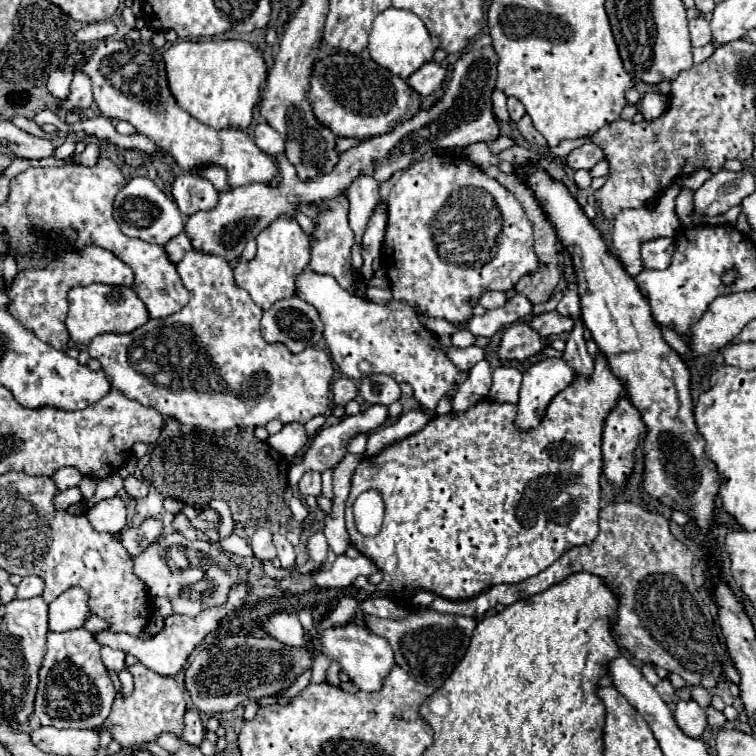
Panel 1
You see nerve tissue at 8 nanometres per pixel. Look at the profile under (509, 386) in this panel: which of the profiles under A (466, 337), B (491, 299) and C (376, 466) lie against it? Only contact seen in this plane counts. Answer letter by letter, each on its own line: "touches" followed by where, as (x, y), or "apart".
A: apart
B: apart
C: touches (501, 402)

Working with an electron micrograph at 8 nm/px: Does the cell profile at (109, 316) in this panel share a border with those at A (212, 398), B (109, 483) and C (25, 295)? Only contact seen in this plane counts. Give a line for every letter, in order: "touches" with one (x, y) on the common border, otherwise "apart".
A: touches (117, 333)
B: apart
C: touches (80, 286)

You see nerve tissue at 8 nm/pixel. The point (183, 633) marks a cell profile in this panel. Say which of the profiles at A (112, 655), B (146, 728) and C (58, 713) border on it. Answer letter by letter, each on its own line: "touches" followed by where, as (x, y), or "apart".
A: touches (115, 648)
B: touches (154, 670)
C: touches (98, 640)

